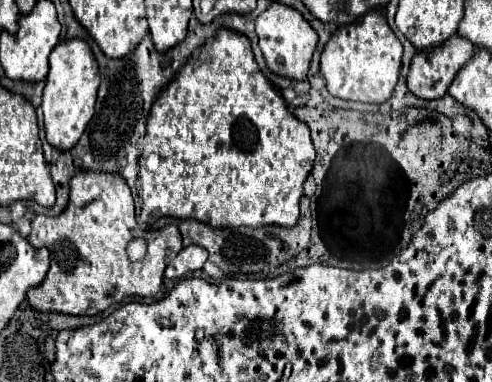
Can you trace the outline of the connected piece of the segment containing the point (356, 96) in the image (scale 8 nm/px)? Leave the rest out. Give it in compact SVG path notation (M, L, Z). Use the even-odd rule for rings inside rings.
M376 9L356 17L352 23L342 25L326 43L320 55L320 73L326 81L330 95L362 103L384 103L390 99L402 61L402 43L392 33L386 17Z

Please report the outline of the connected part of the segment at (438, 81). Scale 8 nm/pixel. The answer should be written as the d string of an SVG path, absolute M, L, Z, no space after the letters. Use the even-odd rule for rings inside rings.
M458 33L452 35L448 41L422 49L414 55L412 65L410 65L410 73L408 73L408 89L420 97L420 99L440 99L448 93L448 87L452 83L452 79L456 77L456 73L460 71L460 67L472 59L474 55L474 45L468 39L462 39Z

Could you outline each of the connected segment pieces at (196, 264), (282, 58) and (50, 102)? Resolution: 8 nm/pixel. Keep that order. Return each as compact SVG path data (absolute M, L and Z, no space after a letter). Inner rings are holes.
M188 245L176 255L176 259L172 259L172 263L168 263L164 275L166 279L180 279L186 273L202 269L206 259L208 259L208 251L204 251L204 247Z
M270 3L268 9L256 19L256 35L260 39L258 45L270 71L296 81L306 79L306 71L316 49L316 31L312 31L310 23L302 17L302 13L284 3Z
M66 39L60 41L50 53L50 73L46 77L46 87L42 95L44 111L44 129L46 139L52 147L60 151L72 149L82 137L86 125L94 115L96 91L100 85L98 63L84 39Z

